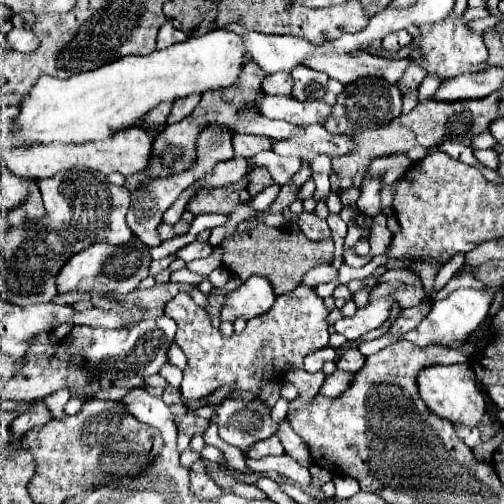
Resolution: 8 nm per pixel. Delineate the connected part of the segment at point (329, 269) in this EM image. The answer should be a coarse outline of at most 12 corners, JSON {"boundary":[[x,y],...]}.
{"boundary":[[321,265],[307,275],[305,285],[317,287],[337,279],[333,265]]}

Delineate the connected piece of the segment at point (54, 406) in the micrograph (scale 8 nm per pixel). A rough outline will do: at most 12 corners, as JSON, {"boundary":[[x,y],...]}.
{"boundary":[[59,389],[45,399],[53,417],[61,419],[63,405],[69,401],[71,393]]}

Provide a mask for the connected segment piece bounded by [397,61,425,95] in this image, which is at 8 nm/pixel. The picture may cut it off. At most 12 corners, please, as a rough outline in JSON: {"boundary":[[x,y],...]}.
{"boundary":[[413,61],[399,81],[401,93],[417,91],[425,71]]}

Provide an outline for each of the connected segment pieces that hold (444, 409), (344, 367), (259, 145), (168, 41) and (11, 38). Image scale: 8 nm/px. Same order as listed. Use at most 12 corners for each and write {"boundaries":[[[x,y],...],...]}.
{"boundaries":[[[471,365],[425,367],[419,395],[441,419],[479,427],[485,393]],[[349,349],[337,361],[347,373],[357,373],[365,363],[359,349]],[[233,135],[235,155],[253,157],[271,149],[273,139]],[[169,21],[159,29],[157,49],[185,41],[187,35]],[[11,29],[5,39],[13,51],[31,53],[39,47],[31,29]]]}

